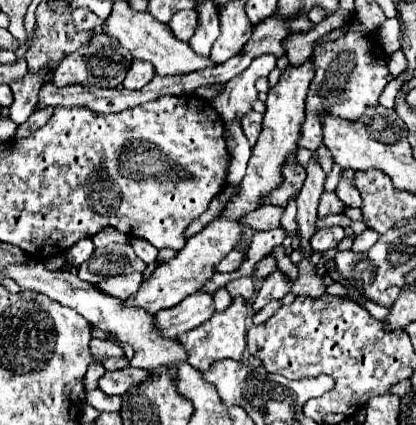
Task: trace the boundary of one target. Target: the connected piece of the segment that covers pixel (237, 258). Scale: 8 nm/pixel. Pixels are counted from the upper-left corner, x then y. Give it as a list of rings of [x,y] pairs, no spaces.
[[[232,250],[230,254],[226,254],[226,256],[222,258],[222,262],[218,262],[218,266],[214,266],[214,270],[216,270],[216,272],[234,272],[234,270],[240,268],[242,260],[244,260],[242,252]]]

